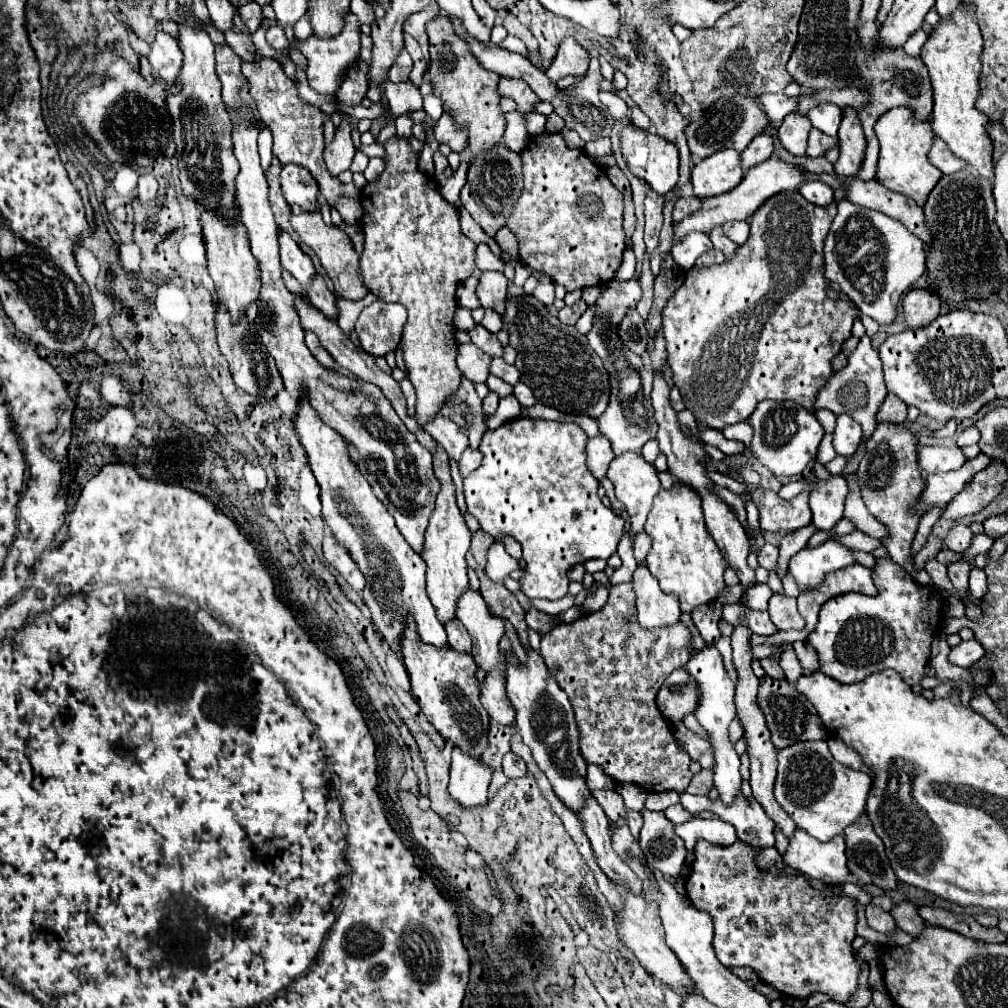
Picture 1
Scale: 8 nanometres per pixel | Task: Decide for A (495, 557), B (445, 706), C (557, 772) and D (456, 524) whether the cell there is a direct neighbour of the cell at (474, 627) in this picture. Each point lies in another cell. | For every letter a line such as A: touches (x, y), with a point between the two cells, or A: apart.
A: apart
B: touches (474, 662)
C: touches (504, 656)
D: touches (457, 602)

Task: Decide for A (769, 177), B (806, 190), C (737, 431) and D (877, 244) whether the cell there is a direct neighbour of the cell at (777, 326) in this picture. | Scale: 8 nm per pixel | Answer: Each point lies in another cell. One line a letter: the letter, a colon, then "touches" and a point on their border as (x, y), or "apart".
A: touches (770, 197)
B: touches (813, 203)
C: touches (733, 424)
D: touches (824, 241)

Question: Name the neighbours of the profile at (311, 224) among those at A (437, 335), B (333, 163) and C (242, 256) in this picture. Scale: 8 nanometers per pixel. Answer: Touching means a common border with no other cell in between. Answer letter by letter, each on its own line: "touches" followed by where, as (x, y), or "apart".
A: touches (360, 276)
B: apart
C: apart

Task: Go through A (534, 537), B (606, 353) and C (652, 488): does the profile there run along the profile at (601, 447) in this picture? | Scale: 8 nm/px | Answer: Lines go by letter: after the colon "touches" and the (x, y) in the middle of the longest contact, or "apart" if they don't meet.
A: touches (586, 461)
B: touches (609, 441)
C: touches (609, 466)

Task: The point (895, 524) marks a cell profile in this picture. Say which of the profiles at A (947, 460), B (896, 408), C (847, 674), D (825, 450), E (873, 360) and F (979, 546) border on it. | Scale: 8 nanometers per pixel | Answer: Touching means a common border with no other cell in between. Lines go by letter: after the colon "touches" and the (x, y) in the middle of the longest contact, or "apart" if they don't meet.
A: touches (916, 459)
B: touches (889, 422)
C: touches (909, 574)
D: apart
E: touches (872, 433)
F: apart

